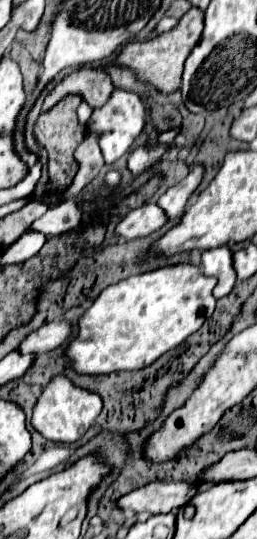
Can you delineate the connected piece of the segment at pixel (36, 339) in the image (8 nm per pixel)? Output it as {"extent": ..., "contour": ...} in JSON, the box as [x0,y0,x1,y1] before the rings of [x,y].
{"extent":[17,319,71,355],"contour":[[[55,319],[43,327],[39,327],[37,331],[29,333],[27,339],[23,339],[23,343],[17,347],[19,353],[27,355],[27,353],[45,353],[45,351],[53,351],[57,347],[61,347],[63,343],[67,343],[71,335],[71,325],[61,321],[61,319]]]}

